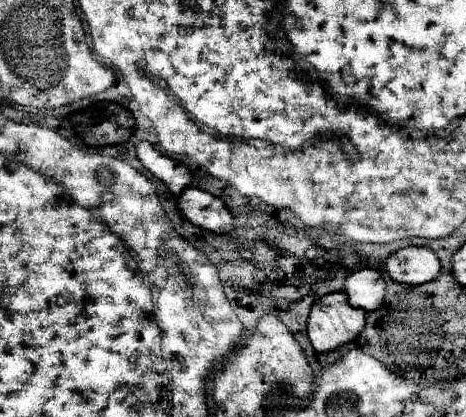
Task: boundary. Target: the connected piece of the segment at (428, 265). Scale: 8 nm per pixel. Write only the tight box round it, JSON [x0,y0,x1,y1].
[386,248,440,284]

